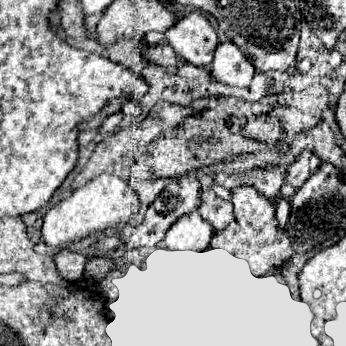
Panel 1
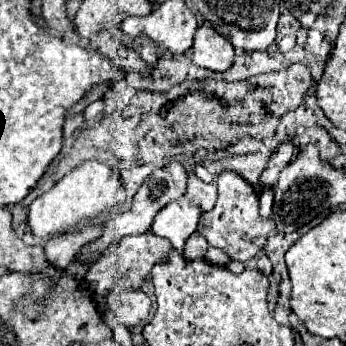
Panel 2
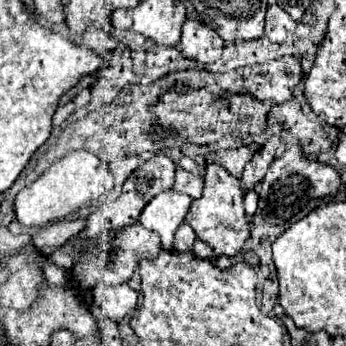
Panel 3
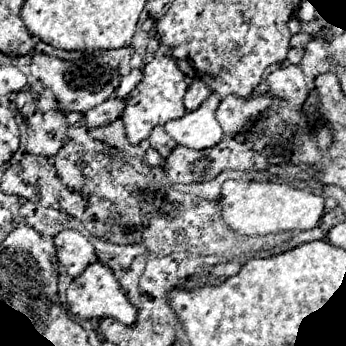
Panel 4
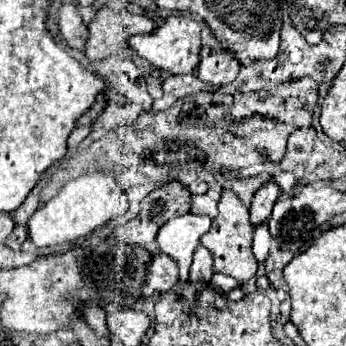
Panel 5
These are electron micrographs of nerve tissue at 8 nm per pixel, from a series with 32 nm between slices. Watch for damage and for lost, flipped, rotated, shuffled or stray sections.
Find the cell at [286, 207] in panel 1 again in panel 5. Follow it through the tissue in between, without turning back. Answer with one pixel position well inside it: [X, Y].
[261, 240]

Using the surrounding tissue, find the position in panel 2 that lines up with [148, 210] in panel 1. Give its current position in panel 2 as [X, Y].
[134, 196]

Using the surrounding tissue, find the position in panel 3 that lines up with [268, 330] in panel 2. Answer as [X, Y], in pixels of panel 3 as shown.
[255, 322]

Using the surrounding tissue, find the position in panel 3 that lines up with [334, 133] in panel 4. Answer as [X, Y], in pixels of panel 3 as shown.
[50, 287]

